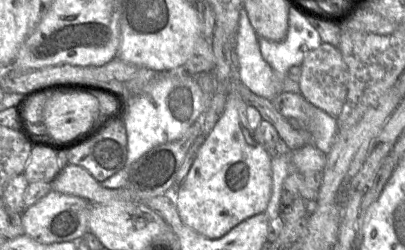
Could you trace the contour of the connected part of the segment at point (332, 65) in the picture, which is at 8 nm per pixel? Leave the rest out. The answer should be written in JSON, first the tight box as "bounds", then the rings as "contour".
{"bounds":[298,43,348,118],"contour":[[[322,43],[318,48],[306,53],[298,82],[302,95],[314,106],[337,118],[347,97],[348,72],[342,54],[337,47]]]}

